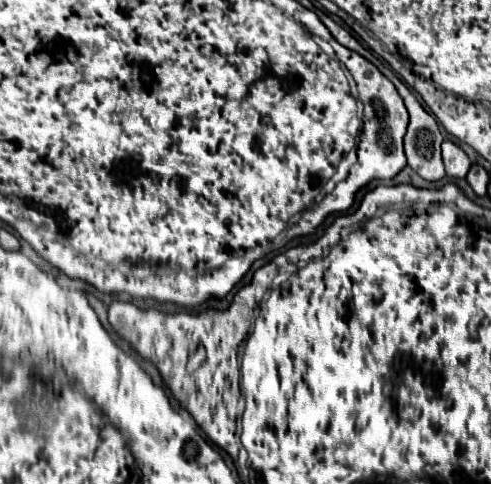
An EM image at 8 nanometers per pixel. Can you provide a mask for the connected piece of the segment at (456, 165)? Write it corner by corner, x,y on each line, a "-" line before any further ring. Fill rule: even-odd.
443,141
441,149
443,149
443,163
447,175
453,179
463,179
471,167
471,161
465,155
465,151
451,141

